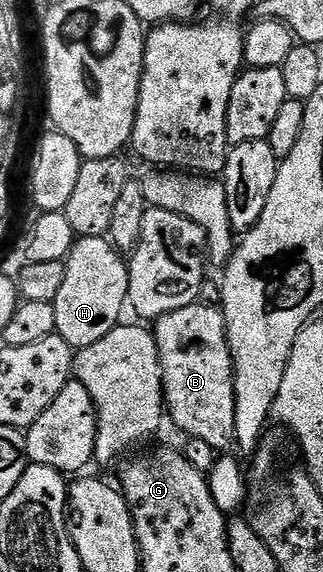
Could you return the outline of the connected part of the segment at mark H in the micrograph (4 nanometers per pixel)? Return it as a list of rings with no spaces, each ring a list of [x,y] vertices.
[[[78,238],[69,250],[69,258],[65,260],[67,277],[63,277],[63,286],[59,288],[59,297],[52,303],[55,309],[56,334],[63,337],[70,347],[80,349],[87,345],[95,345],[99,337],[107,337],[122,322],[121,310],[124,312],[129,298],[129,265],[122,252],[113,246],[108,238]]]

